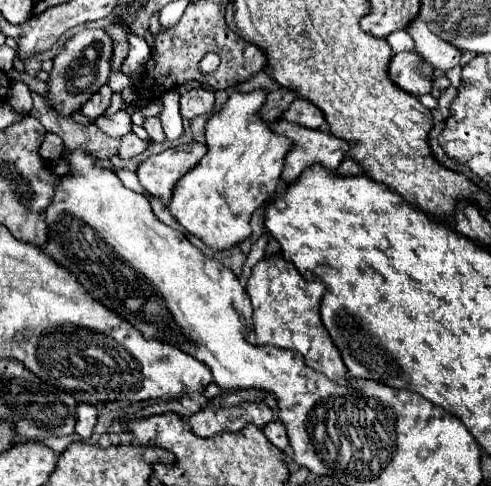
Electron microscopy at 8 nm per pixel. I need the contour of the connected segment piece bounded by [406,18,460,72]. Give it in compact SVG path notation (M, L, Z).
M416 18L410 24L410 28L406 28L406 32L414 40L416 54L422 56L432 68L448 72L458 64L460 50L454 48L452 44L446 44L444 40L438 40L438 36L434 36L420 18Z

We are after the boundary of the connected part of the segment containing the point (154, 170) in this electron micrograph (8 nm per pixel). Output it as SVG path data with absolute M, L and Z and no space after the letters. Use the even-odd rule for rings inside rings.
M202 142L178 144L166 152L150 156L138 168L140 184L154 196L158 196L164 204L170 202L174 180L194 168L202 156L208 152L208 146Z

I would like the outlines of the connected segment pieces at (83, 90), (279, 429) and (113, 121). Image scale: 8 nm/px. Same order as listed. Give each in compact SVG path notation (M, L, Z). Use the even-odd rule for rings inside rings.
M82 30L76 36L72 36L64 44L64 48L56 54L54 68L46 84L48 88L46 100L60 116L70 116L72 112L78 112L90 100L90 96L106 84L112 72L110 52L112 52L112 40L106 36L104 30Z
M274 420L274 422L270 422L264 430L264 436L276 446L276 448L280 448L280 450L284 450L286 446L288 446L288 436L286 436L286 428L284 428L284 424L280 422L280 420Z
M116 112L112 116L100 116L94 124L110 138L122 138L124 134L132 132L132 120L130 120L128 112Z

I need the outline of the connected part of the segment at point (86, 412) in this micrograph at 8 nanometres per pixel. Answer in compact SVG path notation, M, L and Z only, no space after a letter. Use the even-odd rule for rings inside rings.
M80 404L78 406L78 422L76 422L76 434L80 434L80 438L88 440L92 436L94 424L98 420L98 410L90 404Z

